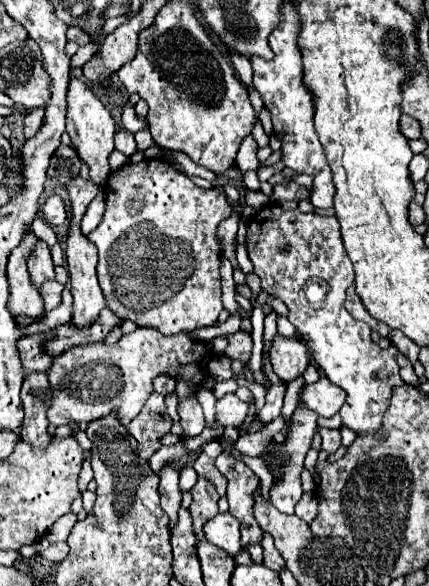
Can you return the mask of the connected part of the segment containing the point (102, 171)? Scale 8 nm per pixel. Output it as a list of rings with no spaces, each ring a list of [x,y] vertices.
[[[71,76],[67,90],[67,134],[71,136],[71,142],[77,148],[79,158],[89,166],[91,180],[99,186],[105,186],[109,174],[109,154],[115,150],[115,122],[107,106],[91,92],[87,84],[83,84],[75,76]]]

